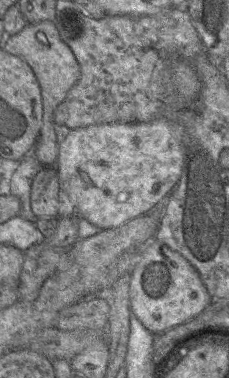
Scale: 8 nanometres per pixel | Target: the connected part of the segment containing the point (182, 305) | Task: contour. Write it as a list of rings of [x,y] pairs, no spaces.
[[[154,239],[142,249],[133,268],[129,301],[130,311],[157,335],[196,317],[212,299],[197,270],[182,255]]]

